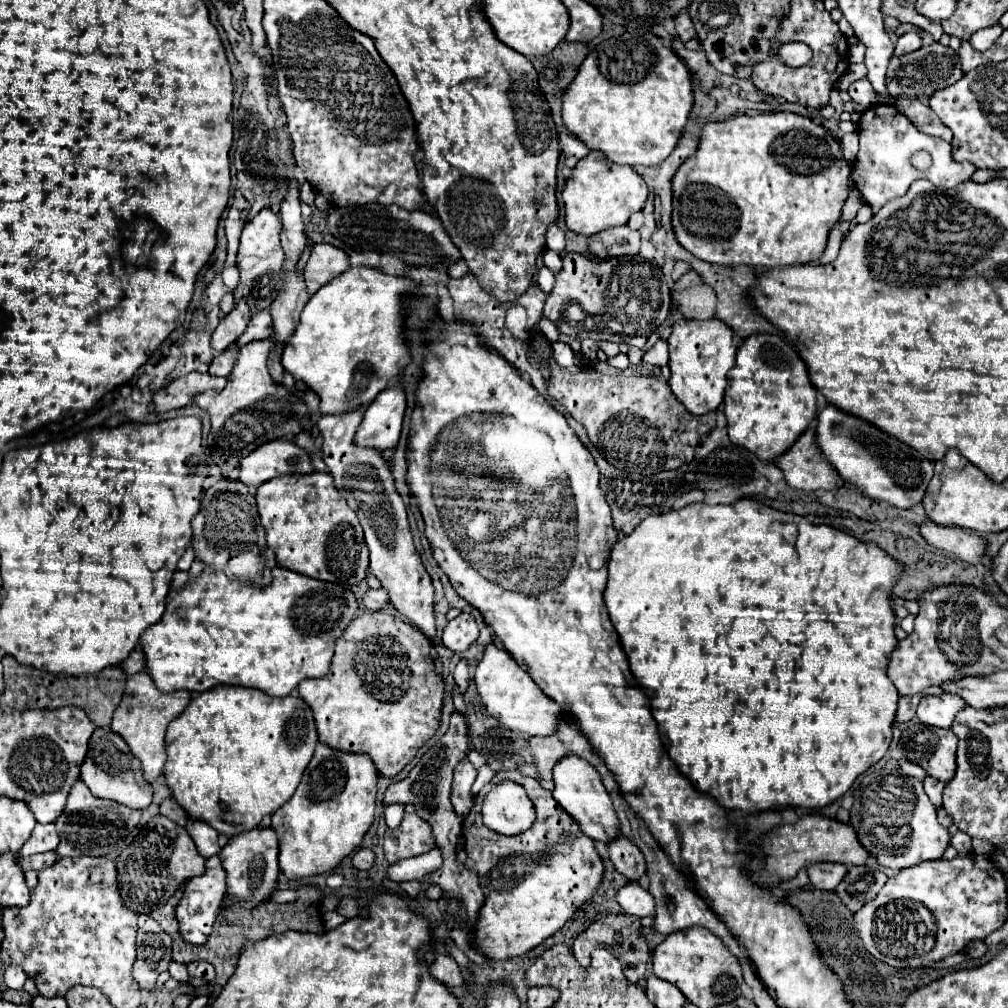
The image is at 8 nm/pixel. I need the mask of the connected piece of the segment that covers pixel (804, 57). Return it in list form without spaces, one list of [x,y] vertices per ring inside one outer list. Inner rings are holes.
[[[789,43],[789,45],[781,45],[779,57],[789,67],[801,67],[811,59],[811,49],[801,43]]]

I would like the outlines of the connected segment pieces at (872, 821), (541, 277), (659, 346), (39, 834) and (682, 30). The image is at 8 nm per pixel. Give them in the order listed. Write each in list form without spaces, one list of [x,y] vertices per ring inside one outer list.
[[[883,769],[865,777],[855,795],[849,821],[869,855],[875,857],[879,865],[899,871],[941,859],[951,841],[947,827],[937,821],[935,805],[923,791],[923,783],[915,777],[903,775],[899,769]]]
[[[547,267],[539,269],[539,275],[537,275],[537,287],[539,287],[545,295],[551,293],[551,289],[553,289],[553,281],[555,281],[555,277],[553,277],[553,273],[551,273]]]
[[[657,341],[655,347],[651,351],[647,351],[643,355],[643,363],[649,363],[649,365],[655,365],[655,367],[665,367],[669,361],[669,353],[667,353],[667,343],[665,341]]]
[[[35,825],[31,837],[27,839],[27,843],[21,849],[21,855],[37,855],[37,853],[47,853],[47,851],[55,851],[59,845],[59,837],[55,831],[55,825]]]
[[[687,11],[679,13],[679,17],[673,17],[675,21],[675,31],[677,31],[677,37],[685,43],[685,41],[691,41],[695,37],[693,33],[693,23],[691,23],[691,17]]]

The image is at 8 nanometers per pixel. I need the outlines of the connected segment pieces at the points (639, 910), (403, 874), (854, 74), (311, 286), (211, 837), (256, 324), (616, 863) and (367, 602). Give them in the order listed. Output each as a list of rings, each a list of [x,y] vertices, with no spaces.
[[[627,883],[625,887],[621,887],[617,891],[617,903],[623,913],[637,915],[637,917],[653,915],[653,897],[637,883]]]
[[[433,849],[425,855],[417,855],[413,859],[405,859],[405,861],[397,861],[391,863],[391,867],[387,869],[387,879],[391,881],[423,881],[425,875],[433,869],[437,869],[441,865],[441,851]]]
[[[859,63],[854,66],[849,66],[848,70],[845,72],[845,75],[839,79],[837,87],[839,91],[848,91],[848,87],[863,77],[867,76],[867,68],[865,63]]]
[[[319,243],[311,249],[311,257],[305,265],[305,283],[309,293],[317,293],[323,285],[327,285],[337,275],[349,269],[349,257],[343,249],[337,249],[327,243]]]
[[[187,821],[185,829],[191,835],[191,839],[195,841],[201,857],[209,859],[221,851],[221,847],[217,845],[217,831],[211,825],[205,825],[201,821]]]
[[[261,311],[261,313],[255,313],[245,329],[245,333],[241,333],[235,341],[237,347],[243,347],[251,341],[259,341],[259,339],[269,339],[273,333],[273,327],[271,327],[271,317],[269,317],[269,311]]]
[[[623,835],[607,845],[607,855],[615,871],[619,871],[629,881],[639,881],[647,873],[643,853]]]
[[[367,589],[361,601],[369,611],[379,611],[387,603],[387,595],[383,593],[383,589]]]

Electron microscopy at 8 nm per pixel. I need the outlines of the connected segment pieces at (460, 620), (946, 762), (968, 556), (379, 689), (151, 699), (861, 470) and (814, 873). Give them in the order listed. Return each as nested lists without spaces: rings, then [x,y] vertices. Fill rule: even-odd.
[[[461,613],[459,617],[455,617],[453,621],[447,623],[445,631],[443,631],[443,645],[447,649],[451,649],[453,653],[463,653],[465,649],[469,649],[469,645],[479,637],[479,627],[473,619],[473,615],[469,613]]]
[[[913,723],[903,731],[901,747],[905,757],[919,763],[929,775],[943,783],[953,779],[957,737],[951,729]]]
[[[933,521],[919,525],[921,537],[935,549],[953,553],[955,557],[967,563],[983,563],[985,561],[985,541],[957,527],[939,527]]]
[[[389,613],[357,615],[335,643],[329,673],[321,679],[301,681],[297,687],[299,697],[313,711],[319,741],[339,751],[365,753],[375,765],[377,761],[413,761],[417,751],[437,733],[441,721],[445,683],[437,681],[431,653],[433,645],[401,617]]]
[[[137,673],[127,679],[125,691],[123,691],[123,701],[113,715],[111,729],[125,739],[133,757],[137,757],[141,761],[141,771],[143,771],[143,777],[147,783],[153,783],[163,773],[165,729],[189,705],[189,701],[191,701],[189,691],[161,693],[159,689],[155,689],[155,685],[147,673]]]
[[[827,405],[817,417],[817,443],[829,463],[835,465],[837,473],[847,483],[855,485],[865,497],[873,501],[885,501],[899,509],[911,509],[919,505],[933,477],[933,463],[921,453],[881,433],[877,427],[869,427],[867,421],[835,409],[833,405]]]
[[[815,863],[807,871],[809,871],[809,881],[815,889],[833,891],[845,877],[847,867],[839,863]]]

